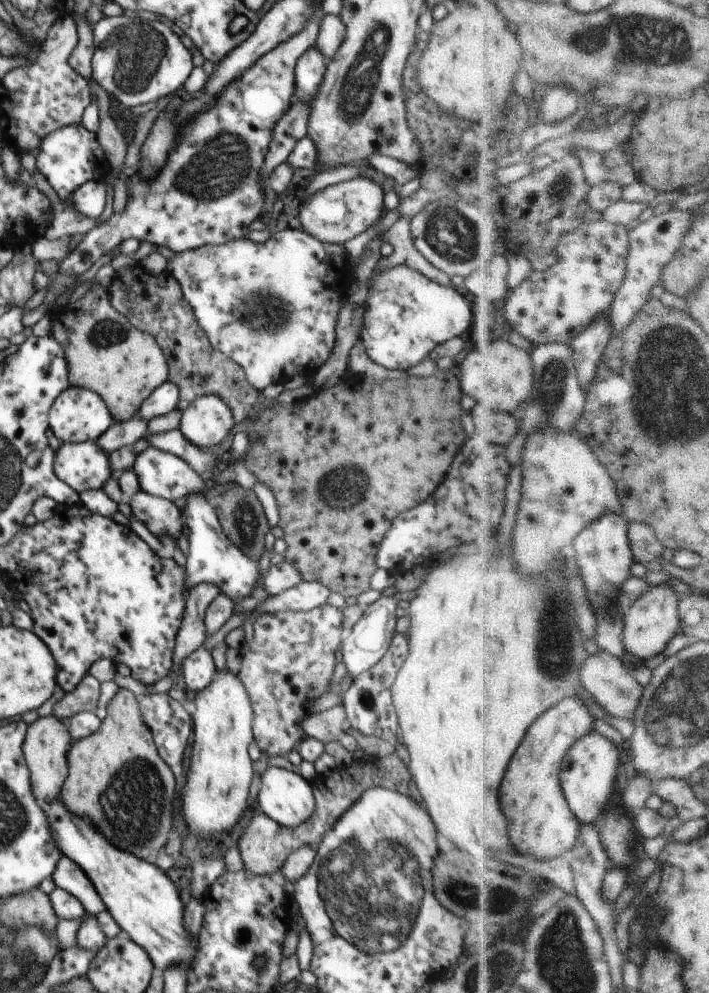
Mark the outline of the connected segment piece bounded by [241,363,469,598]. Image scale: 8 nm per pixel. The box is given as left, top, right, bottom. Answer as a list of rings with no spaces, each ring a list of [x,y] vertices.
[[[444,363],[442,369],[430,377],[386,378],[385,381],[367,376],[362,376],[360,380],[352,380],[349,377],[346,380],[342,378],[338,385],[326,388],[321,392],[314,392],[309,397],[302,398],[293,404],[281,404],[276,399],[269,401],[271,401],[269,406],[259,410],[255,418],[247,418],[241,426],[241,429],[248,433],[257,432],[249,438],[250,448],[243,456],[243,460],[245,466],[256,476],[258,482],[266,484],[277,500],[280,519],[278,526],[284,531],[283,539],[287,544],[284,557],[300,570],[304,581],[321,582],[326,588],[329,588],[330,592],[341,594],[345,598],[357,597],[370,589],[370,578],[378,570],[376,555],[384,534],[392,526],[393,519],[398,514],[424,502],[438,488],[454,455],[458,454],[458,449],[467,438],[469,432],[468,404],[461,391],[455,367]]]

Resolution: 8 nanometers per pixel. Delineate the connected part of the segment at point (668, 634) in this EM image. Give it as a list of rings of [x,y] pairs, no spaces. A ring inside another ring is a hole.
[[[652,586],[650,592],[644,594],[627,614],[624,638],[626,650],[642,658],[650,667],[664,659],[670,642],[682,632],[681,601],[676,588]]]

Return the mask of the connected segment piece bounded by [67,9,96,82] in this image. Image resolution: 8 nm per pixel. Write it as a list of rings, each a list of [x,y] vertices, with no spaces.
[[[76,10],[68,11],[77,24],[78,44],[68,57],[69,65],[76,70],[86,82],[92,82],[92,57],[94,56],[93,30],[86,16],[76,14]]]

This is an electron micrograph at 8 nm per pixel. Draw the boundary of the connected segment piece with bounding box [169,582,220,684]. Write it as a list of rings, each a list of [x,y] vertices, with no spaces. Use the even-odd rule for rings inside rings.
[[[210,582],[197,584],[189,591],[182,626],[176,634],[176,646],[172,656],[172,670],[169,677],[174,680],[174,684],[180,683],[182,661],[204,644],[207,635],[204,622],[206,610],[219,594],[218,586]]]

